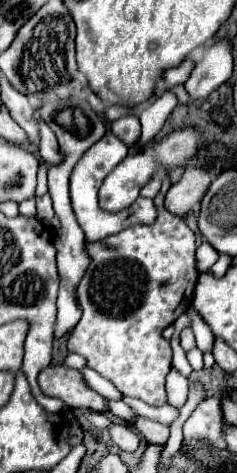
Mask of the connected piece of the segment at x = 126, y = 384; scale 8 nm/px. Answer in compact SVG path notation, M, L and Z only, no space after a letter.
M168 209L158 211L154 225L132 225L122 233L88 243L88 253L94 261L78 285L78 303L84 315L70 333L68 351L84 355L88 367L112 381L126 397L136 397L148 405L166 403L166 375L172 367L172 349L170 341L162 337L162 331L192 305L192 293L198 279L194 251L194 233L182 217L174 217Z

